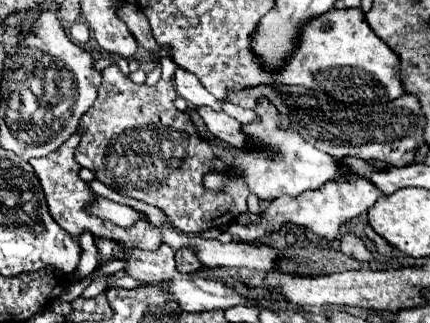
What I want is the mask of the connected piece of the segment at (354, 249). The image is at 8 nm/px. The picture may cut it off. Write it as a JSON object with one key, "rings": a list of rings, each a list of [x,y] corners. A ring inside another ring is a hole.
{"rings":[[[349,232],[349,234],[345,234],[345,236],[341,238],[339,248],[341,248],[341,252],[351,254],[351,256],[357,258],[357,260],[373,260],[373,256],[371,256],[371,252],[367,250],[365,242],[363,242],[357,234],[353,234],[353,232]]]}

